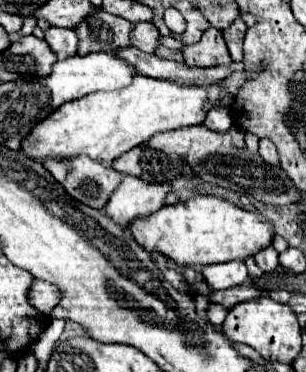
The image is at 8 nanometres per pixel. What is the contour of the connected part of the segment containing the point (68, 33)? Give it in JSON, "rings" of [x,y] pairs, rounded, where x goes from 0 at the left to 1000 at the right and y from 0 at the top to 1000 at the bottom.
{"rings":[[[163,73],[144,83],[144,105],[170,126],[170,137],[190,148],[190,159],[216,159],[248,148],[248,83],[242,78],[203,78],[203,73]]]}

